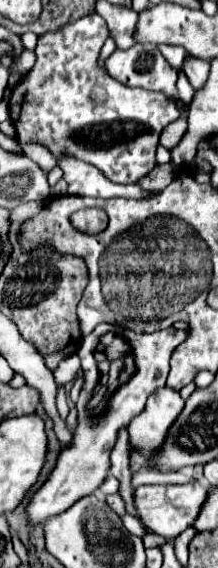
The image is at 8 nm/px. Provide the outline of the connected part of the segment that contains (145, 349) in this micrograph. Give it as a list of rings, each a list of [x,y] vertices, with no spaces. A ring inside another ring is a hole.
[[[98,324],[92,330],[92,334],[88,334],[82,340],[78,356],[82,362],[84,386],[76,402],[78,424],[72,430],[70,444],[62,446],[54,470],[50,472],[46,482],[34,492],[30,504],[24,508],[24,516],[30,524],[42,524],[52,516],[66,512],[74,502],[94,494],[102,486],[112,468],[110,452],[118,440],[118,432],[126,428],[132,422],[132,418],[146,408],[148,396],[166,384],[170,354],[184,338],[186,332],[174,328],[158,330],[152,334],[138,334],[114,324]],[[116,338],[118,344],[124,344],[124,356],[116,356],[124,360],[122,368],[116,370],[116,364],[112,362],[106,364],[108,372],[102,372],[96,354],[108,354],[106,342],[112,342]]]

